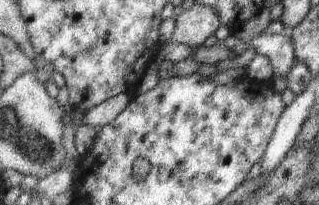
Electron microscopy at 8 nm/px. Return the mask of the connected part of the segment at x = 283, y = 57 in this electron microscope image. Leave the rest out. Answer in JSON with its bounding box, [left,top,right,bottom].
[250,34,297,79]

